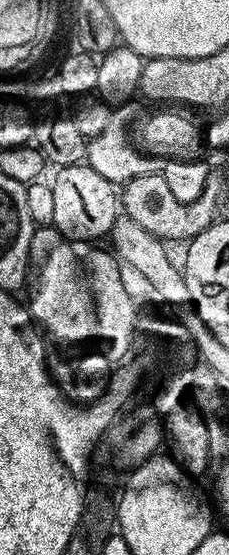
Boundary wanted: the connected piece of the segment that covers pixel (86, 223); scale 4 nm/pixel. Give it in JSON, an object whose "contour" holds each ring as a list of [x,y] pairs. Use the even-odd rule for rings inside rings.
{"contour":[[[87,163],[80,165],[66,165],[56,170],[57,178],[52,178],[51,184],[55,191],[55,219],[52,228],[65,237],[70,242],[77,241],[93,241],[96,237],[108,238],[112,231],[112,225],[115,223],[119,214],[119,193],[118,190],[107,179],[103,179],[103,175],[99,175],[99,171],[95,171]]]}

